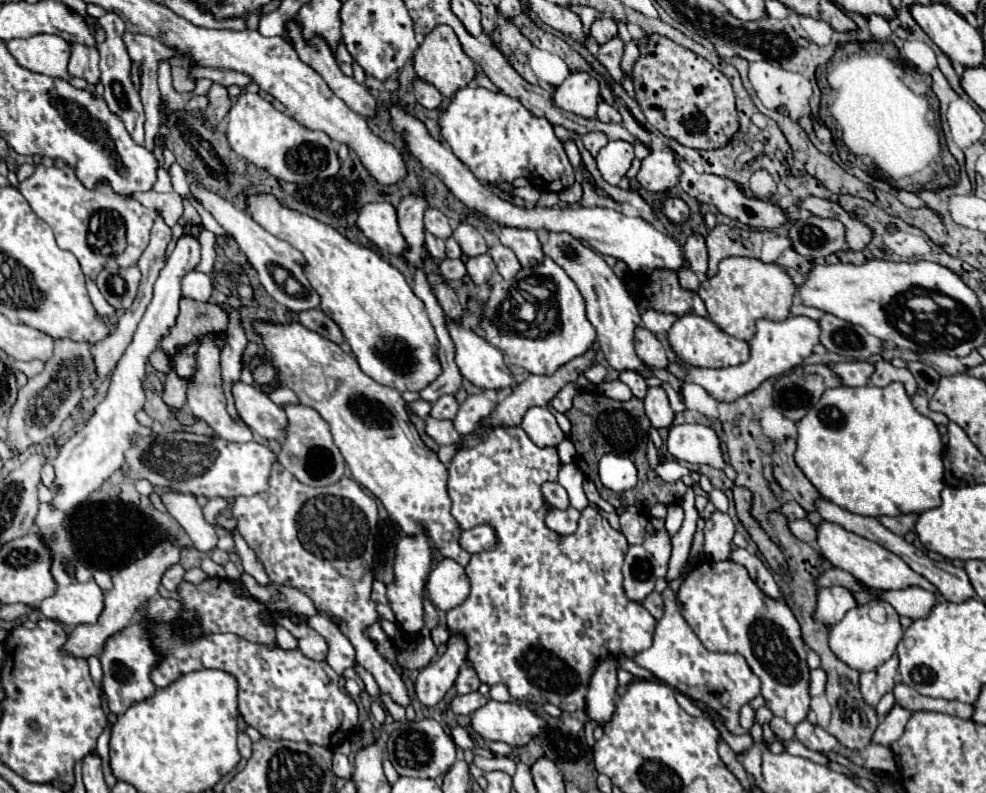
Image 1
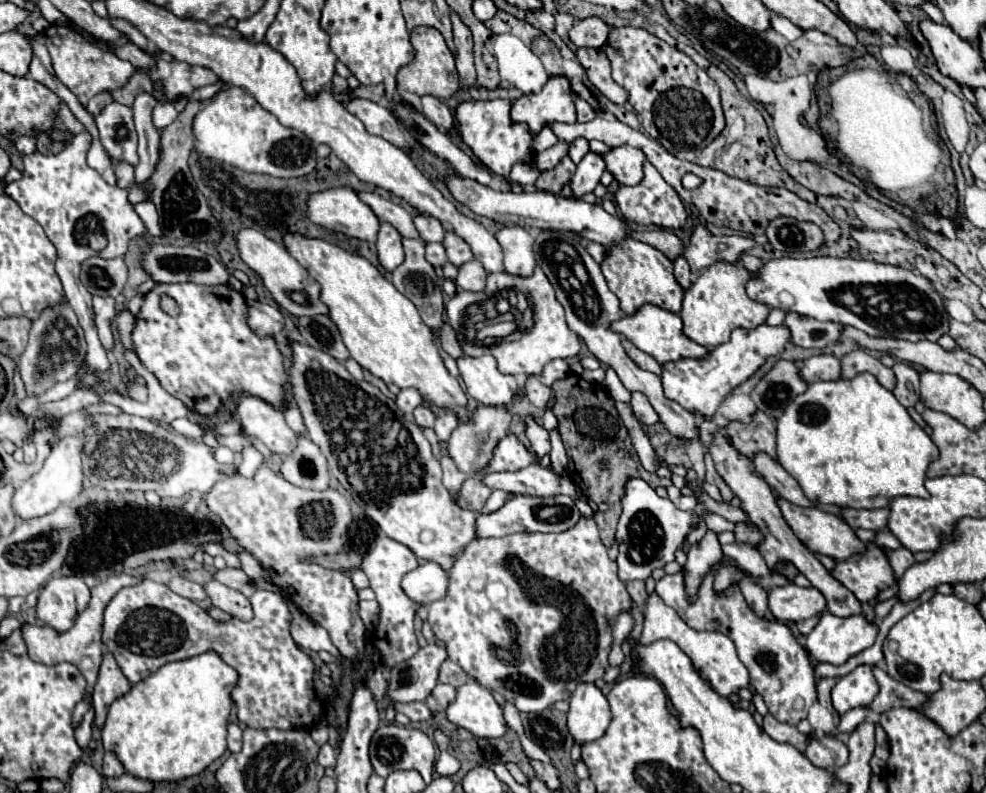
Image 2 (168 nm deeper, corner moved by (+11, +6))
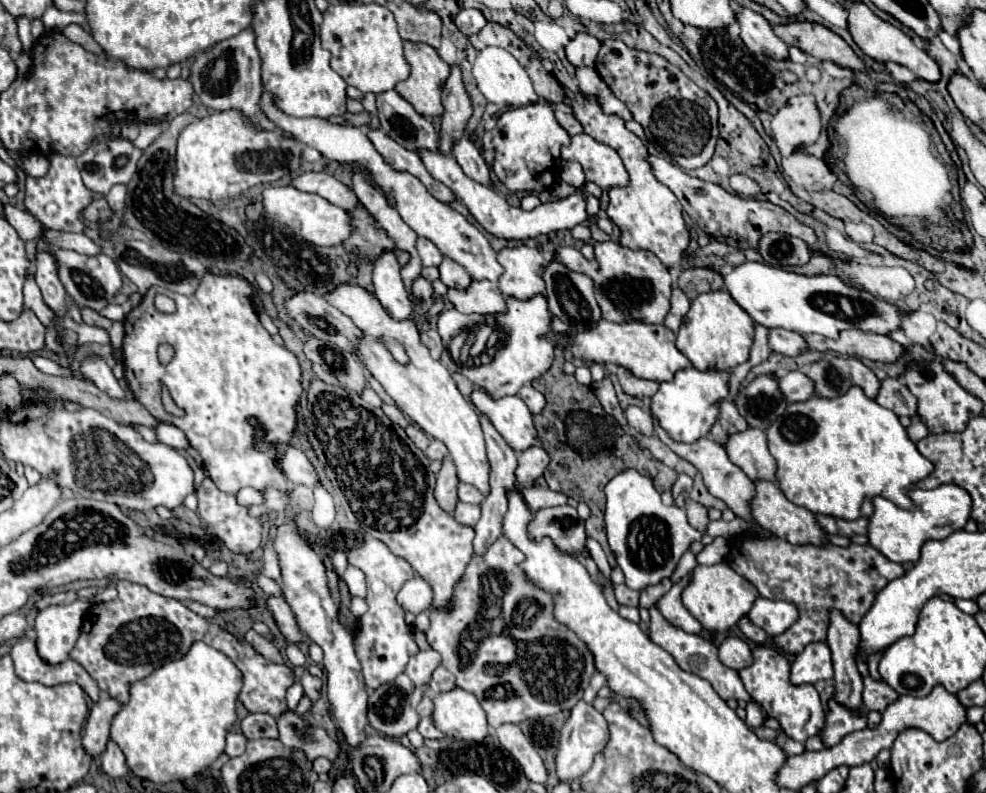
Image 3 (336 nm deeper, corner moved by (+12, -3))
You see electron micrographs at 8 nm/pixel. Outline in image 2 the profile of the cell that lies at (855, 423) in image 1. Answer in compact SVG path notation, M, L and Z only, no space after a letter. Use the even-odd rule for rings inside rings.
M859 373L845 381L819 381L797 395L777 419L777 461L797 479L807 499L821 505L839 505L851 509L889 507L893 497L909 495L927 499L925 473L939 449L931 437L909 417L907 409L887 391L871 373Z

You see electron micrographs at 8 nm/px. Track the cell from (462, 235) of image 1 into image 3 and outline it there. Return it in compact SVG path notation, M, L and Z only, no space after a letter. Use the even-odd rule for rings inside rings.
M444 256L442 264L440 264L440 280L448 288L466 288L472 282L466 268L462 268L458 262L450 260L448 256Z

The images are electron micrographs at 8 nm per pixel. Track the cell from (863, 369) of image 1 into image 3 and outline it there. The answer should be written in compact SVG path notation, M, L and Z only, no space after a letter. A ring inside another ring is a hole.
M798 370L788 372L784 378L780 378L780 390L788 402L804 402L816 394L814 380L810 380L806 374Z

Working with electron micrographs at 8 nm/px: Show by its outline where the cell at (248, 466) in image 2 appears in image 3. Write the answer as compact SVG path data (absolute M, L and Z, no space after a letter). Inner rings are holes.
M242 488L238 492L238 502L244 506L254 506L254 504L262 504L262 494L256 488Z

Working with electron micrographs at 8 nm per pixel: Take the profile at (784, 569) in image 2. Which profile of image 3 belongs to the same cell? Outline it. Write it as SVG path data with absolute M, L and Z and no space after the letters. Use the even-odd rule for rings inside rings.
M754 536L748 538L732 538L730 540L730 554L728 554L728 566L732 566L742 578L752 582L762 598L772 598L772 600L786 600L794 602L800 610L800 618L796 624L792 624L784 634L776 636L774 642L776 646L786 652L786 654L800 654L802 648L810 642L824 642L826 640L826 630L828 630L828 612L830 608L838 608L850 622L860 622L862 616L870 610L870 600L876 592L880 592L886 582L900 578L904 574L904 568L900 564L894 564L892 560L886 560L882 552L874 552L870 546L860 546L860 544L850 544L848 548L840 548L834 544L826 546L794 546L788 544L780 538L768 538L760 540Z

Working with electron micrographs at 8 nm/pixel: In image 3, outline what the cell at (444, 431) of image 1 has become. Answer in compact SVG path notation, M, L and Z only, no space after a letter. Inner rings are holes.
M458 500L452 516L460 522L460 524L468 524L468 526L474 526L478 522L478 516L480 516L480 506L478 504L462 504Z

